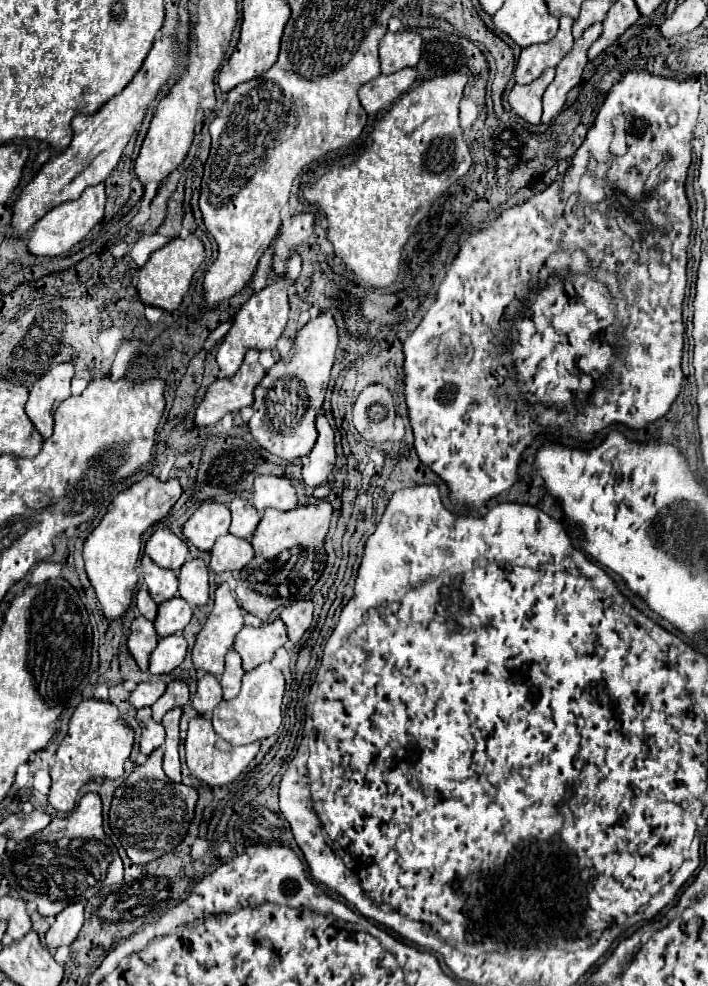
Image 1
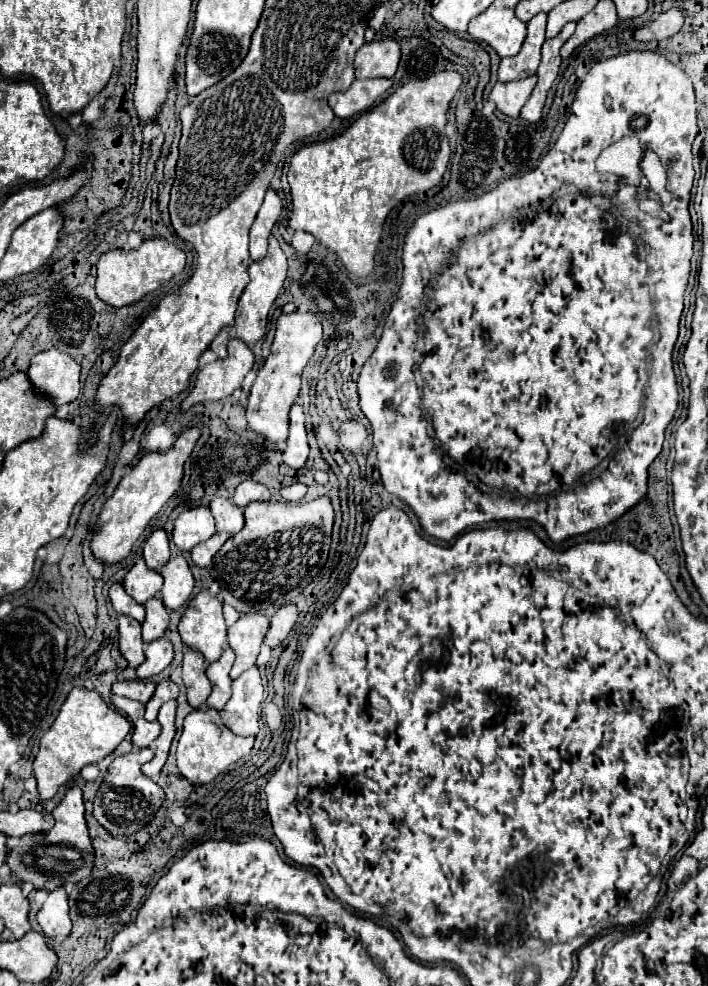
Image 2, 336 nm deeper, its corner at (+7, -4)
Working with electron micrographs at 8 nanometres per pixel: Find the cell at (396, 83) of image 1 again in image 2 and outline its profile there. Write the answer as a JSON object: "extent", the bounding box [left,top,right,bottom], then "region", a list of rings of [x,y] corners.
{"extent":[329,78,393,118],"region":[[[391,78],[355,80],[347,90],[331,94],[329,106],[339,118],[353,118],[371,110],[391,86],[393,86]]]}

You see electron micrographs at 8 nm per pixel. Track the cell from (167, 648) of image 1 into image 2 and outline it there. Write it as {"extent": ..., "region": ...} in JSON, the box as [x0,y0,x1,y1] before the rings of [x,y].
{"extent":[137,636,173,680],"region":[[[163,636],[145,646],[145,662],[137,668],[137,678],[147,680],[163,672],[173,660],[173,644]]]}

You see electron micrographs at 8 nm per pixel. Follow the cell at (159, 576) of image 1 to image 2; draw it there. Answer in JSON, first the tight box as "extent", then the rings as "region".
{"extent":[123,558,163,604],"region":[[[139,558],[135,562],[135,566],[127,572],[123,586],[133,600],[137,600],[139,604],[145,604],[149,598],[159,594],[159,590],[163,586],[163,576],[159,572],[147,568],[145,560]]]}

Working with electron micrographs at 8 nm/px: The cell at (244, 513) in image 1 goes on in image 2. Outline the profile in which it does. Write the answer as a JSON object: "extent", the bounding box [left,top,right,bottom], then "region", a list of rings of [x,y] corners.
{"extent":[209,498,245,534],"region":[[[213,498],[209,504],[215,522],[217,522],[217,532],[229,532],[237,534],[241,532],[245,520],[243,520],[243,510],[237,508],[231,500],[227,498]]]}

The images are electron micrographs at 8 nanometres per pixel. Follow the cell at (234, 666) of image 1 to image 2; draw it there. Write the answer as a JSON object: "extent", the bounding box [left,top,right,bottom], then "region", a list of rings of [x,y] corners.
{"extent":[207,648,235,710],"region":[[[225,648],[225,652],[221,654],[221,658],[213,664],[209,664],[207,668],[207,678],[213,684],[213,692],[207,698],[207,706],[215,708],[215,710],[223,710],[223,706],[227,704],[227,700],[231,698],[231,678],[229,678],[229,670],[235,662],[235,654],[231,648]]]}

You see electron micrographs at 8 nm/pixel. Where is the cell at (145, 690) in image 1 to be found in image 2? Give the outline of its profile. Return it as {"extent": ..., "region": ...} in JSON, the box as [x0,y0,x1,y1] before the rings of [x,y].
{"extent":[113,680,155,704],"region":[[[125,680],[113,684],[113,694],[137,700],[141,704],[147,704],[153,692],[155,692],[155,682],[151,680]]]}

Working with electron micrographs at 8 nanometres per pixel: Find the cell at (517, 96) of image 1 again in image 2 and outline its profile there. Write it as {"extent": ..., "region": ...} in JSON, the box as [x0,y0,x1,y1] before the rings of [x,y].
{"extent":[489,76,537,118],"region":[[[529,76],[525,80],[517,82],[497,82],[489,94],[489,98],[497,104],[497,110],[517,118],[523,104],[527,102],[527,96],[531,96],[531,88],[535,88],[537,76]]]}

